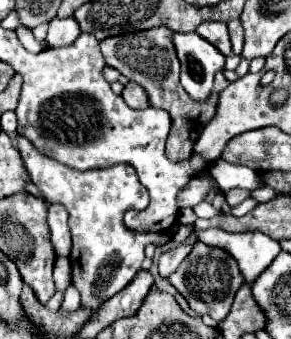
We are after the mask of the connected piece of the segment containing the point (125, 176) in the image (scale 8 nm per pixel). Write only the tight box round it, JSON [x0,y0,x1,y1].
[18,134,169,313]

